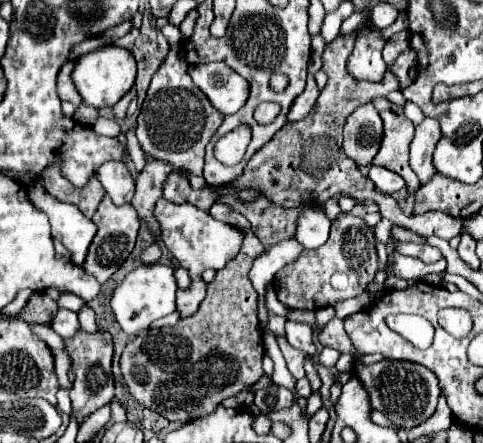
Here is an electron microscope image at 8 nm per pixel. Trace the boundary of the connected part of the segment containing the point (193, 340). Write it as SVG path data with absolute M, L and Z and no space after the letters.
M214 203L210 215L246 231L238 257L220 269L208 293L192 317L180 319L174 327L148 329L138 333L124 349L120 367L132 397L168 421L186 423L192 417L210 415L226 397L236 395L262 377L262 329L258 323L258 297L248 277L252 261L264 251L252 233L246 217L226 203Z

